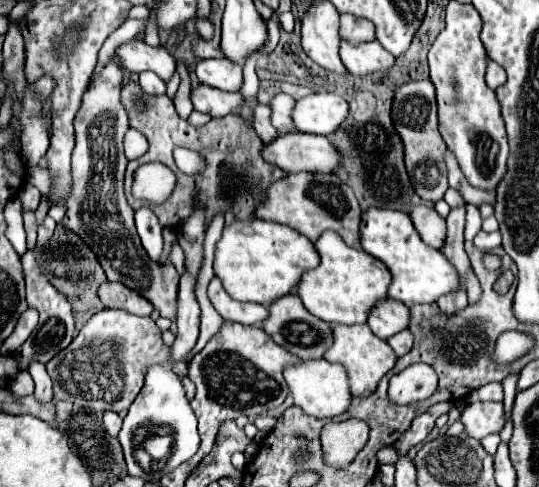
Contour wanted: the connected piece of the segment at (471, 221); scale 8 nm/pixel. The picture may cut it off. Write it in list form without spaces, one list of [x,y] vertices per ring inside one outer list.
[[[467,205],[467,227],[465,227],[465,239],[473,241],[473,237],[481,229],[481,215],[475,205]]]

